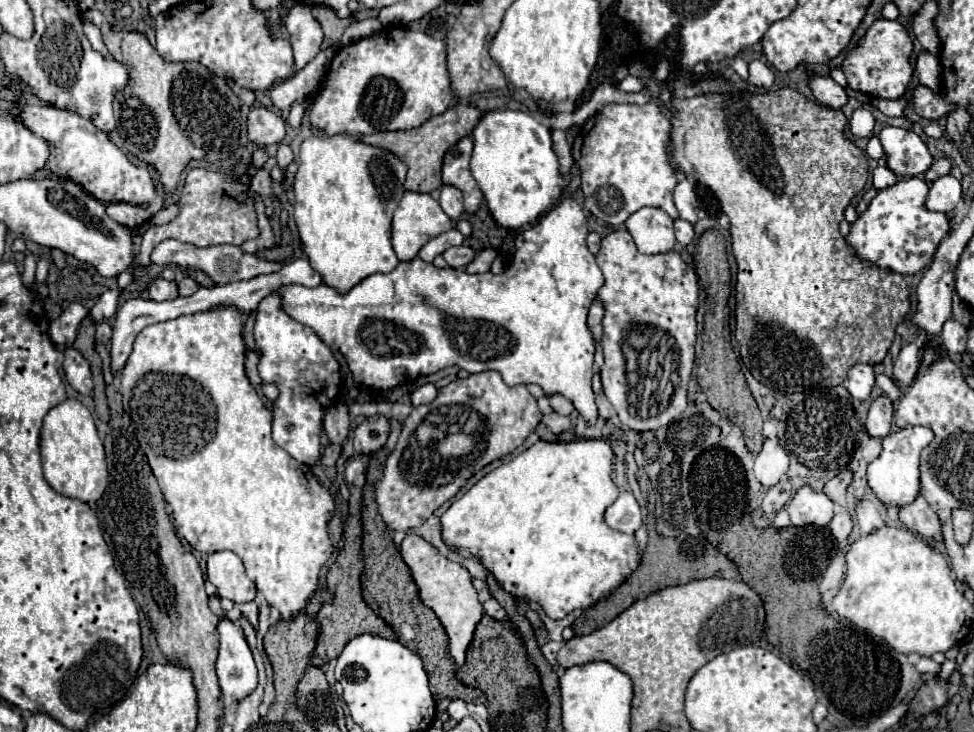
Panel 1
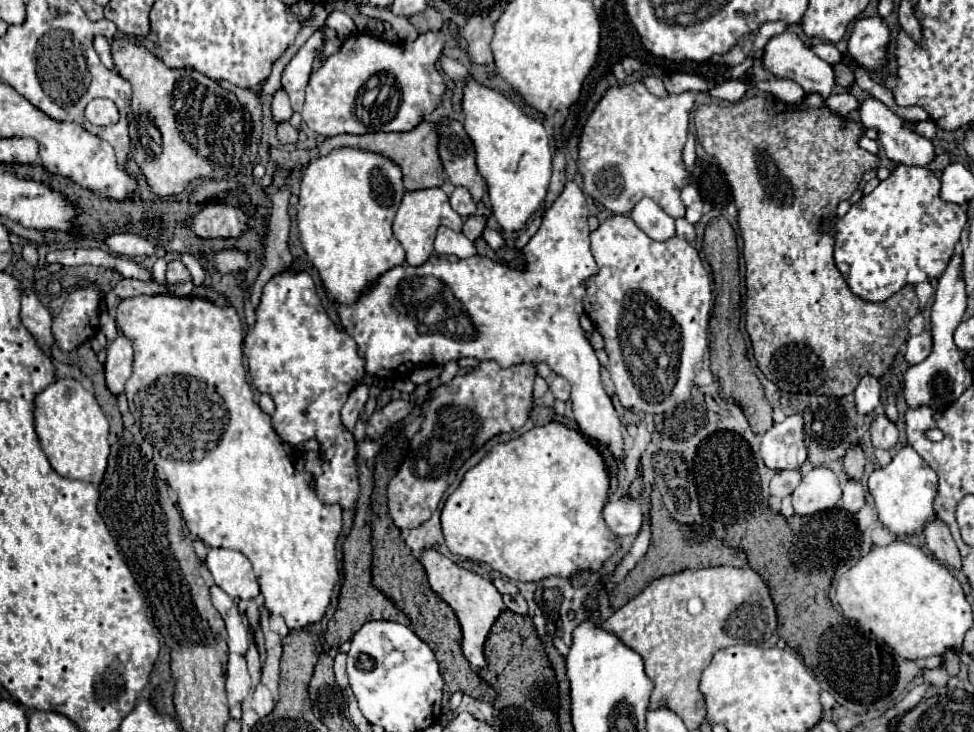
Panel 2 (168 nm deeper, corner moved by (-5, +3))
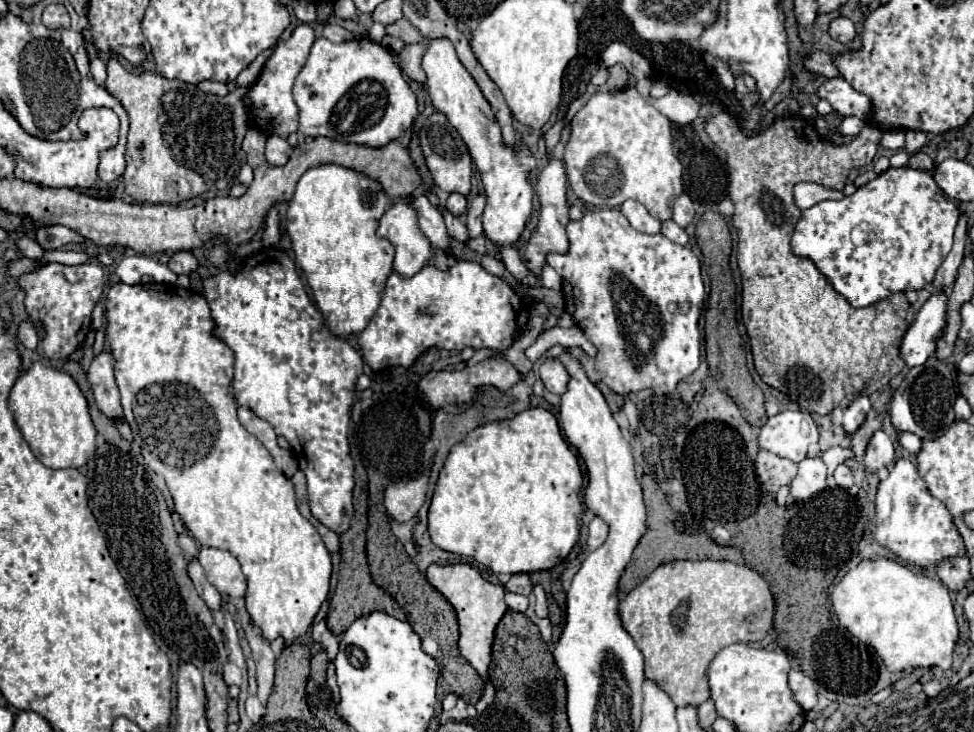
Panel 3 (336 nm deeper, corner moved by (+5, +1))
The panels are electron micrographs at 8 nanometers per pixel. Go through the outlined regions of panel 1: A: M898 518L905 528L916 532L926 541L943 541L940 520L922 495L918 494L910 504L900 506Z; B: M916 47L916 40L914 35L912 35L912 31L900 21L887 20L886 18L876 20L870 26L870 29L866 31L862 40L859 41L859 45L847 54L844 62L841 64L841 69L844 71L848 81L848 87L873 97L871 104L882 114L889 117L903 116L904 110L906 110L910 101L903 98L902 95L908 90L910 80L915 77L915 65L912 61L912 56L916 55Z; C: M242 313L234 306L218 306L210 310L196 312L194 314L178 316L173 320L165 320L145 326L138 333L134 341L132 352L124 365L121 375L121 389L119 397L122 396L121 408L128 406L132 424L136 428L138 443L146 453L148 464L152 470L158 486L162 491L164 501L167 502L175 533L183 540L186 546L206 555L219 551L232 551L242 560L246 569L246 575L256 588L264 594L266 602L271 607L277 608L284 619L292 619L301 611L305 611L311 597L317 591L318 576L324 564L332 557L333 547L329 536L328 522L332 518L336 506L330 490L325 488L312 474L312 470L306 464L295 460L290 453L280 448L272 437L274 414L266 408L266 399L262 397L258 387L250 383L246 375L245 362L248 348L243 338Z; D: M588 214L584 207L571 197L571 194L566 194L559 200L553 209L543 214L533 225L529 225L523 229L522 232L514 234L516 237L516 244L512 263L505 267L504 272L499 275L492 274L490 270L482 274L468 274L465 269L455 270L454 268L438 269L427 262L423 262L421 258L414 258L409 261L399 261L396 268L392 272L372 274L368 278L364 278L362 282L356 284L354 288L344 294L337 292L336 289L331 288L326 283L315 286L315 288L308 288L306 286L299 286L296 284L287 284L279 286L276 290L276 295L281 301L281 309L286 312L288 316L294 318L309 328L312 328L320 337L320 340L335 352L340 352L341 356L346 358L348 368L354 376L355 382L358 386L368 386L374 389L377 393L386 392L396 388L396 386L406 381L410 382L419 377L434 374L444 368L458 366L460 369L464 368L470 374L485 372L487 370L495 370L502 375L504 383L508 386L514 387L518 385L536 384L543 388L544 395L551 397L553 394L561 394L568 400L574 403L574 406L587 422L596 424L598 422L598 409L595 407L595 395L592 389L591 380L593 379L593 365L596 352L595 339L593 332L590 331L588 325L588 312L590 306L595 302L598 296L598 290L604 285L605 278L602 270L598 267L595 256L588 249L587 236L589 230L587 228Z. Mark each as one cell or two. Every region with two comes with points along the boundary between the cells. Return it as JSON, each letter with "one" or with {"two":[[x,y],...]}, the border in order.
{"A":"one","B":{"two":[[901,97],[894,99],[875,97],[873,99]]},"C":"one","D":"one"}

